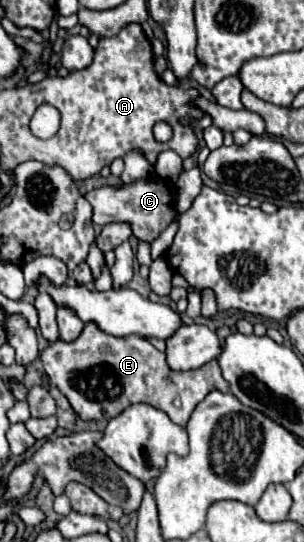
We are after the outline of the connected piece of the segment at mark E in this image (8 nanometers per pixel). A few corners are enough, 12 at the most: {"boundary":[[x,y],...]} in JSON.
{"boundary":[[88,322],[40,358],[82,420],[128,404],[186,426],[212,390],[216,360],[176,372],[146,338]]}

